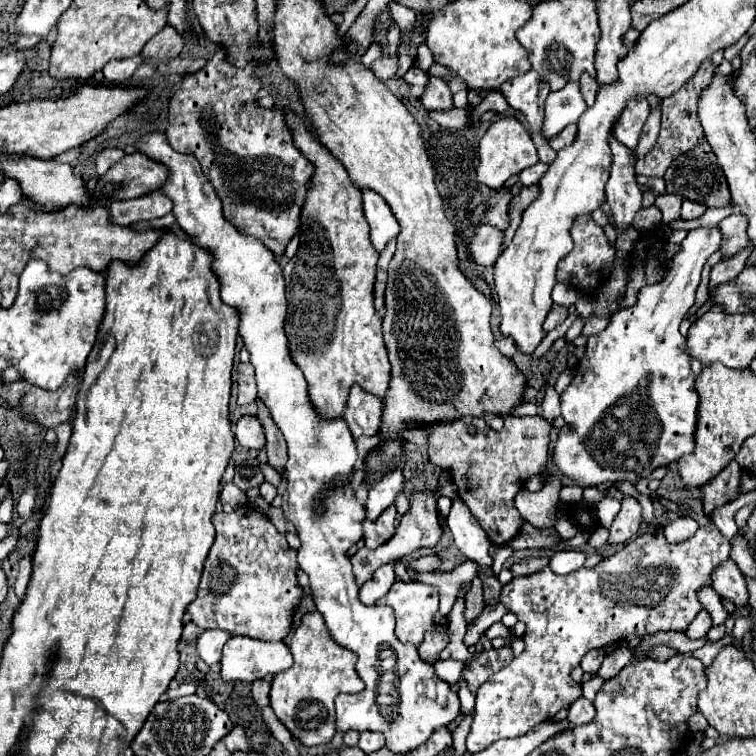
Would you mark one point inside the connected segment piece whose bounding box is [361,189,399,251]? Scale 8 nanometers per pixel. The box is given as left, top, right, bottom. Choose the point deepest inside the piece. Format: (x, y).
(384, 226)

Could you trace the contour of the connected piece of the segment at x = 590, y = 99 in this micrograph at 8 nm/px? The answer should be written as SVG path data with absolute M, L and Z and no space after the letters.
M583 73L583 75L581 75L581 79L579 79L579 83L581 83L581 93L583 93L583 97L585 97L587 105L591 107L591 105L595 103L595 95L597 95L599 85L597 85L597 81L595 81L589 73Z

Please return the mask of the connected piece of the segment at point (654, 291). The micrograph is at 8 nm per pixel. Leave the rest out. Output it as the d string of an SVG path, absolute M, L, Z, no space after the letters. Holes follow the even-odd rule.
M697 227L689 231L681 243L681 251L673 257L673 269L669 275L661 283L645 285L639 291L637 303L633 307L615 311L607 329L589 337L587 351L575 367L573 381L561 393L561 417L565 419L565 427L559 431L553 449L559 473L571 477L581 487L597 487L617 481L629 481L637 485L657 467L665 467L683 455L693 453L699 395L693 383L695 373L689 365L687 343L679 333L679 323L693 307L703 265L719 249L719 245L719 227ZM643 431L647 439L641 439Z

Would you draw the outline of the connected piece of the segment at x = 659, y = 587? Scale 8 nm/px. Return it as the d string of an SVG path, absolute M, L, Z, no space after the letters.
M713 523L699 527L699 531L691 539L677 545L667 543L663 531L657 529L629 541L621 551L617 551L609 559L603 559L593 569L581 567L569 575L555 575L549 567L545 567L535 575L515 577L509 585L503 587L501 603L527 625L523 637L525 651L477 689L475 715L471 731L467 735L467 751L477 753L497 739L519 737L537 723L551 719L559 709L579 699L581 685L575 683L569 673L573 667L579 665L581 657L587 651L599 649L607 643L617 643L631 633L645 637L657 631L685 631L695 615L703 609L697 599L697 591L705 585L711 585L711 573L723 561L727 561L729 549L729 541L719 533Z

